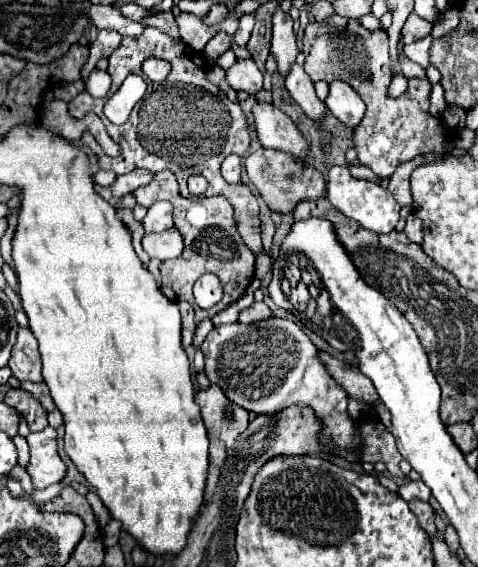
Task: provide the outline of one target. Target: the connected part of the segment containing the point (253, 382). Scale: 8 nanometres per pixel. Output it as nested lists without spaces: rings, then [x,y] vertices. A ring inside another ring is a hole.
[[[269,317],[257,323],[221,325],[209,331],[201,345],[205,353],[205,373],[211,383],[219,385],[227,399],[249,413],[273,417],[293,405],[311,407],[321,419],[321,443],[333,451],[359,451],[361,431],[347,413],[349,395],[329,377],[325,365],[317,357],[317,347],[309,335],[291,319]],[[249,327],[249,329],[247,329]],[[345,393],[345,395],[343,395]]]

